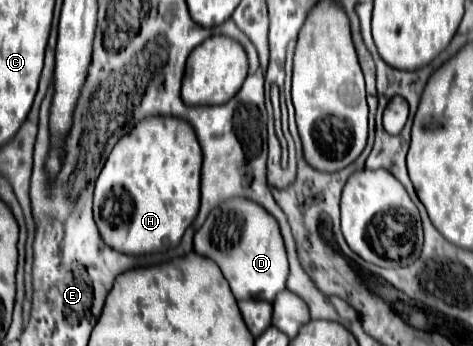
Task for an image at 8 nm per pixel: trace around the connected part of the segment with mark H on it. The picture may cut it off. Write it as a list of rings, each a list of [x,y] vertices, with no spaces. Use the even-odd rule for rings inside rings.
[[[147,116],[137,122],[111,150],[95,184],[93,214],[103,240],[123,254],[165,252],[181,242],[181,236],[199,212],[199,176],[201,146],[187,120],[173,116]]]

